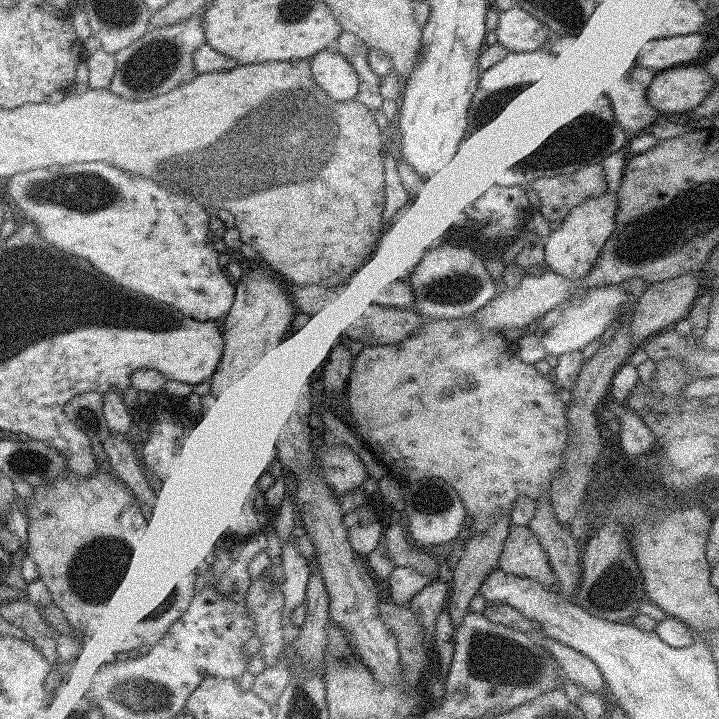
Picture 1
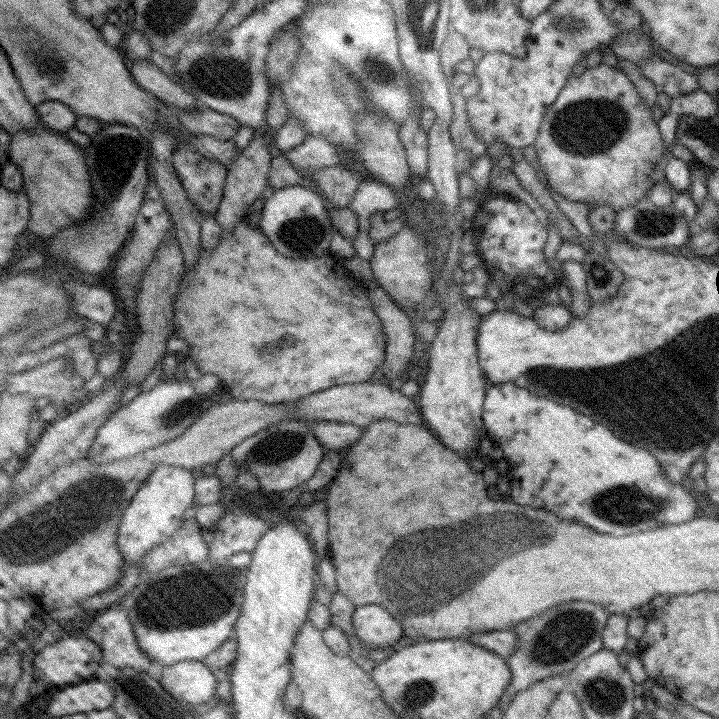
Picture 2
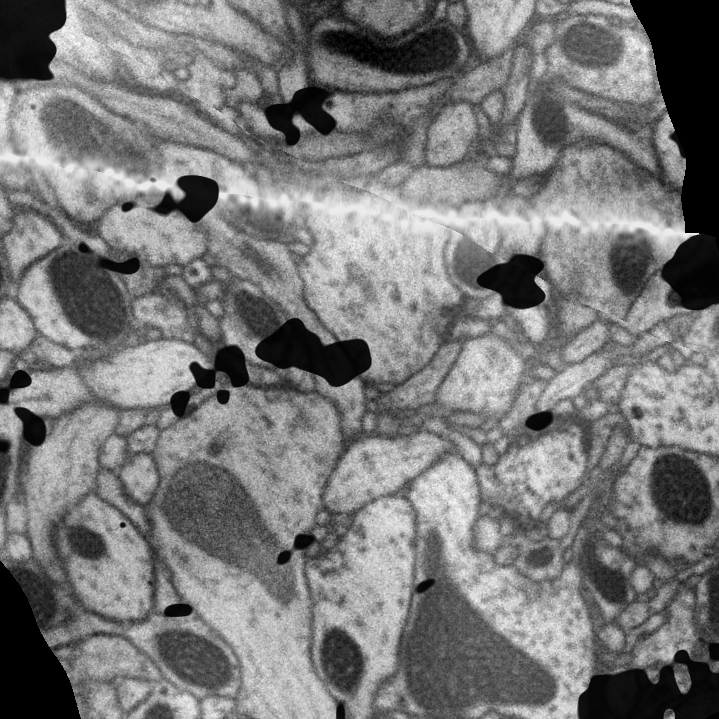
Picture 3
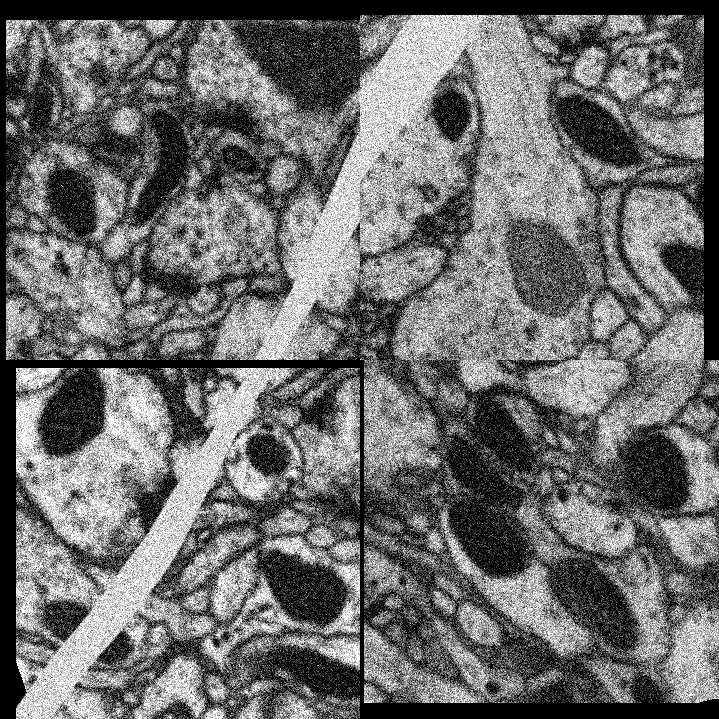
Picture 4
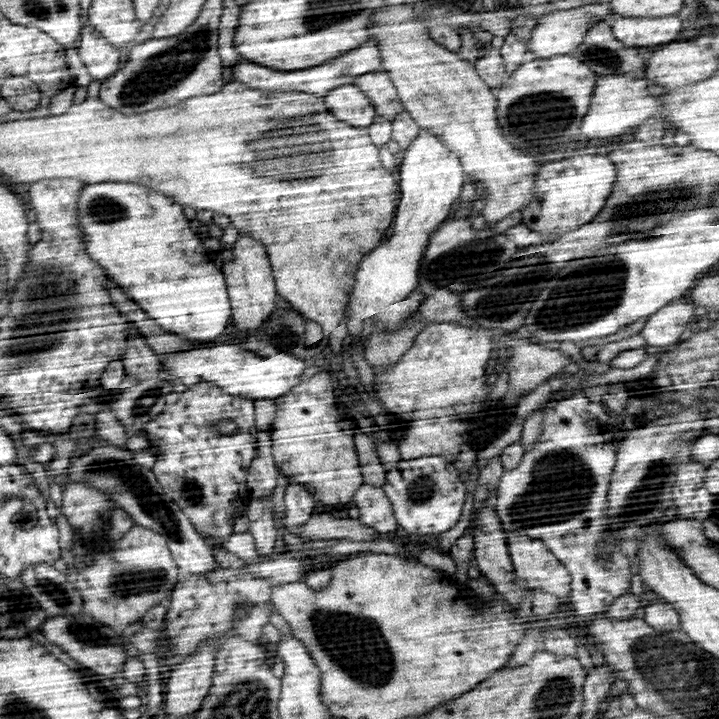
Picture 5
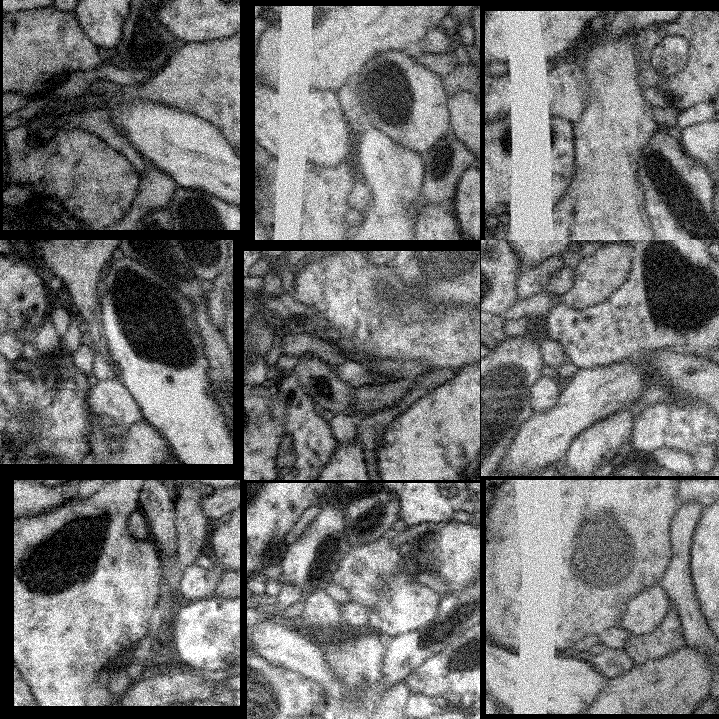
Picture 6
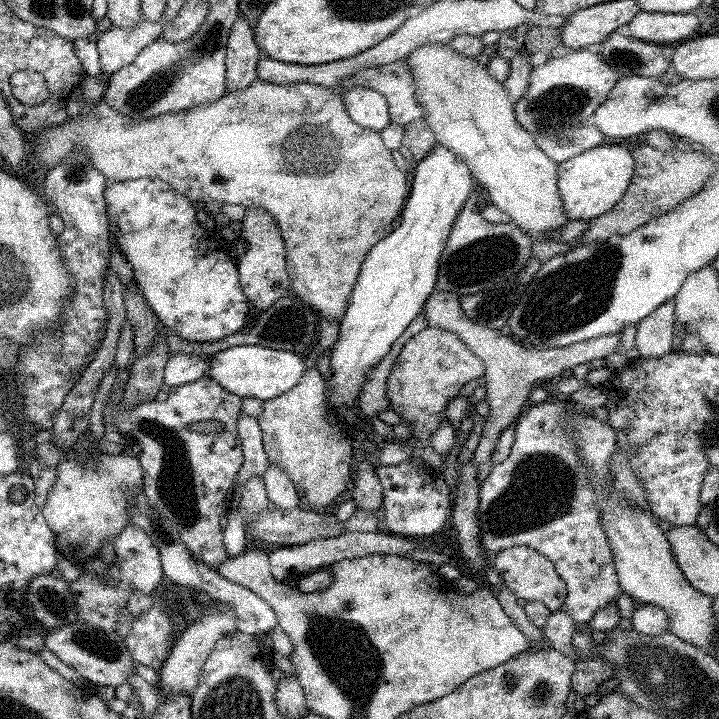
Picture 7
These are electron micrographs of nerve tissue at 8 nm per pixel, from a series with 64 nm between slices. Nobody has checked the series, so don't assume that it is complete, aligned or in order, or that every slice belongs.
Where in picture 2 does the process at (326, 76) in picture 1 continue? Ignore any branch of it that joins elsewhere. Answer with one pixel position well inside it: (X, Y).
(376, 627)

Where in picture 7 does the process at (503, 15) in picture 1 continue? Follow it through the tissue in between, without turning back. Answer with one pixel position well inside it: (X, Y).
(595, 24)

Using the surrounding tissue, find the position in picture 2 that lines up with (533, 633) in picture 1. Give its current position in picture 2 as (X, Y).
(191, 105)

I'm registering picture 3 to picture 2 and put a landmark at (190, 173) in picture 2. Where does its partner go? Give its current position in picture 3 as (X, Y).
(450, 126)

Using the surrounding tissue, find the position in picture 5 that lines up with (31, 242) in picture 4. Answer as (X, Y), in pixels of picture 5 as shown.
(164, 633)

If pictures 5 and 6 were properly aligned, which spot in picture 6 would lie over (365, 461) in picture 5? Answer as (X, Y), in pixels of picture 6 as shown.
(7, 99)

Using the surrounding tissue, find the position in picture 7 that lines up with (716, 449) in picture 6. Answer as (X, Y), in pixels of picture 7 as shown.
(696, 438)

